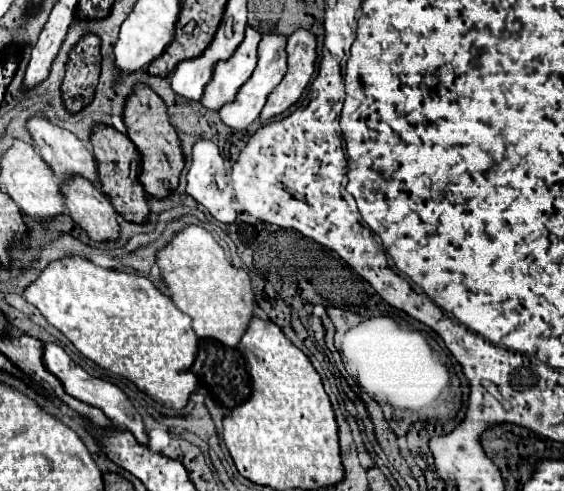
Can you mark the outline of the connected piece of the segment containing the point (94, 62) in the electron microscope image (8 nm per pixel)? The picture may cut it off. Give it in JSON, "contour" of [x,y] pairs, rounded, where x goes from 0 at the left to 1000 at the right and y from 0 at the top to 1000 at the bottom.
{"contour":[[[151,67],[122,108],[115,161],[108,173],[115,218],[133,230],[161,210],[179,145],[179,84],[168,67]]]}

